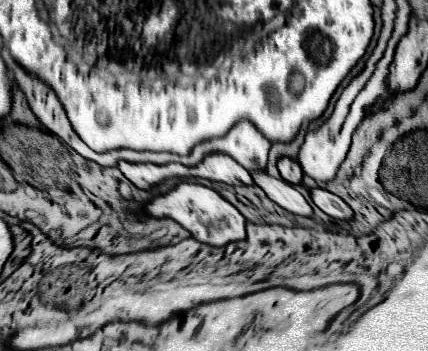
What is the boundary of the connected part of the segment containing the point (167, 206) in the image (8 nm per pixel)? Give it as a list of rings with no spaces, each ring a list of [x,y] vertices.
[[[182,182],[168,194],[156,196],[150,202],[146,202],[142,206],[142,212],[148,218],[156,218],[156,220],[172,218],[174,222],[184,226],[198,242],[204,242],[210,246],[224,246],[228,242],[244,240],[244,236],[246,236],[244,224],[247,220],[242,218],[242,214],[238,214],[238,210],[230,202],[226,202],[218,192],[214,192],[212,188],[200,186],[200,184]]]

